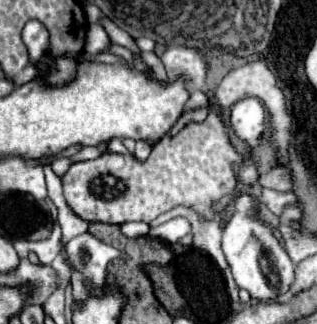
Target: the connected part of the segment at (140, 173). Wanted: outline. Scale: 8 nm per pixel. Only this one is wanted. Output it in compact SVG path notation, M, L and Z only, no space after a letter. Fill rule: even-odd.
M217 106L185 112L177 124L153 146L145 164L129 154L105 152L95 160L73 162L61 176L63 194L71 210L87 222L123 224L143 220L151 224L159 214L175 208L193 208L201 220L213 220L215 202L233 192L233 164L241 154L229 144L227 128L221 122Z

